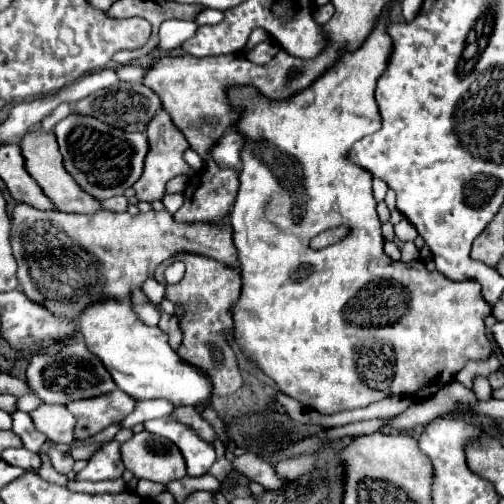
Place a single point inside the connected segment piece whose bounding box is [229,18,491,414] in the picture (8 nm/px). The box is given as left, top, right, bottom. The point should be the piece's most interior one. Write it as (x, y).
(340, 328)

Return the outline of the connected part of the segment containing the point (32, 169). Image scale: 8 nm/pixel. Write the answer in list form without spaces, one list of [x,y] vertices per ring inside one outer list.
[[[39,130],[39,132],[25,134],[23,142],[21,142],[21,150],[23,150],[23,156],[25,156],[27,172],[39,182],[43,192],[51,198],[51,202],[59,210],[63,210],[63,212],[77,212],[77,214],[95,214],[95,212],[99,212],[103,208],[103,202],[99,202],[97,198],[93,198],[87,192],[83,192],[81,186],[73,180],[73,176],[65,170],[63,156],[59,152],[57,138],[55,138],[53,132]]]

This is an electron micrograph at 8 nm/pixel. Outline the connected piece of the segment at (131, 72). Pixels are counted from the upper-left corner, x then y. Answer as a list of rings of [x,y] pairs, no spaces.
[[[127,64],[127,66],[117,66],[117,76],[119,76],[119,80],[129,80],[129,82],[141,82],[143,80],[143,76],[145,76],[145,68],[141,68],[141,66],[131,66],[131,64]]]

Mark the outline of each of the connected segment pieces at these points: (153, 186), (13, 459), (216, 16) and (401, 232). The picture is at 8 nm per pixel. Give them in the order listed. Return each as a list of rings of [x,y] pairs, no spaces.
[[[161,108],[157,112],[157,116],[149,122],[147,126],[147,136],[151,140],[151,152],[147,154],[147,160],[145,160],[145,172],[143,176],[135,182],[135,192],[137,192],[137,198],[143,200],[143,202],[153,202],[153,200],[161,200],[165,196],[165,184],[173,178],[173,176],[179,176],[179,174],[185,174],[185,176],[191,176],[191,168],[187,166],[187,162],[183,160],[183,152],[189,148],[189,142],[187,138],[183,136],[183,132],[173,124],[173,120],[169,118],[169,114]]]
[[[7,448],[7,450],[3,450],[1,458],[3,458],[7,464],[21,466],[21,468],[27,468],[27,470],[33,470],[33,472],[41,468],[41,458],[39,458],[39,454],[29,452],[29,450],[25,450],[25,448],[19,448],[19,450]]]
[[[203,10],[195,18],[197,24],[219,24],[221,20],[223,20],[223,12],[219,12],[219,10]]]
[[[405,218],[394,225],[394,233],[403,242],[414,241],[418,236],[415,227]]]

